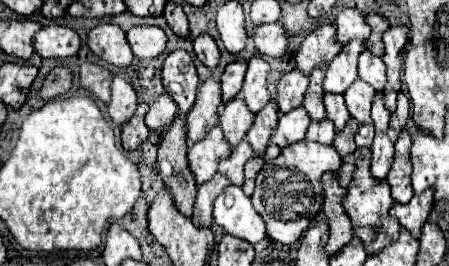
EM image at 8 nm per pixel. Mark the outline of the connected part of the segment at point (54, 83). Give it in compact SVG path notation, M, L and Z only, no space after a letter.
M57 66L57 68L53 68L53 70L45 76L43 86L39 88L37 96L43 98L43 100L61 96L61 94L65 94L65 92L71 88L71 80L73 80L71 70L65 68L65 66Z

